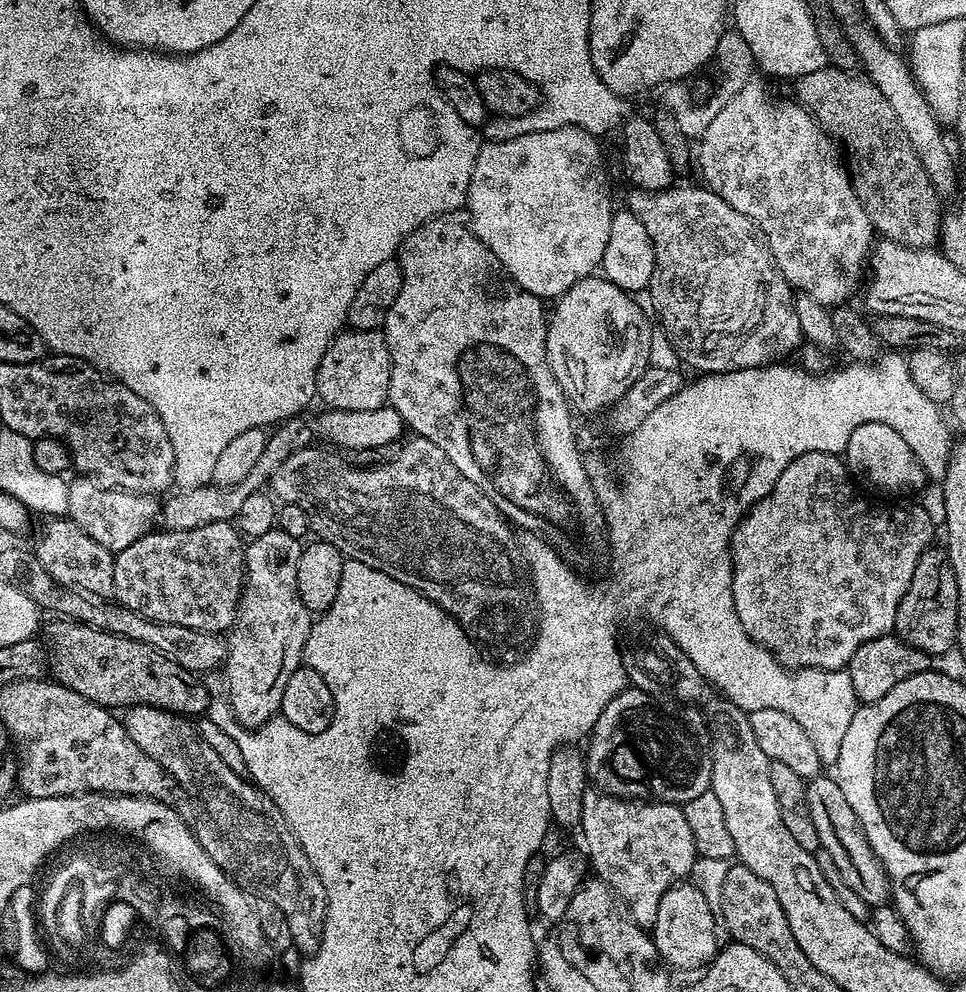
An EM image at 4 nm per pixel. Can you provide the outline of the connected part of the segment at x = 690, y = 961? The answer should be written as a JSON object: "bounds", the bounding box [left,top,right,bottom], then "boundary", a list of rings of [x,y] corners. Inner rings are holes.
{"bounds":[650,882,718,973],"boundary":[[[681,882],[662,896],[662,902],[658,904],[658,918],[652,923],[650,935],[660,951],[661,960],[669,969],[699,973],[716,957],[716,928],[718,932],[717,913],[712,912],[702,891],[691,882]]]}

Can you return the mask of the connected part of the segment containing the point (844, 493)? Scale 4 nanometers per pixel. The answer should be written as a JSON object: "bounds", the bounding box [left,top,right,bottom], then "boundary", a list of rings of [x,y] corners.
{"bounds":[732,454,934,670],"boundary":[[[804,454],[782,470],[774,490],[756,503],[732,535],[732,589],[738,622],[785,668],[844,670],[860,646],[889,635],[896,627],[898,606],[910,590],[914,566],[933,543],[934,526],[923,506],[883,508],[863,500],[859,490],[839,455]]]}

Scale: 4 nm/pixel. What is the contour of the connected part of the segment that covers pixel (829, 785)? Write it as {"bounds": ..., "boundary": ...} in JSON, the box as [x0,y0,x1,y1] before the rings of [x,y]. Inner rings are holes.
{"bounds":[806,774,890,906],"boundary":[[[821,774],[808,780],[806,798],[810,801],[810,815],[814,818],[814,827],[818,830],[820,847],[834,858],[834,866],[842,873],[842,879],[850,885],[850,890],[862,898],[870,906],[884,904],[888,900],[890,881],[888,872],[882,862],[874,854],[862,826],[858,822],[858,814],[850,810],[850,802],[842,795],[842,786],[827,774]]]}

